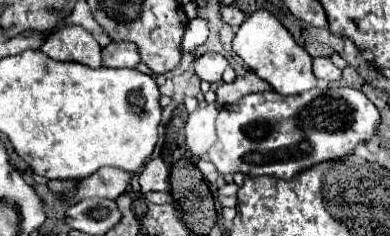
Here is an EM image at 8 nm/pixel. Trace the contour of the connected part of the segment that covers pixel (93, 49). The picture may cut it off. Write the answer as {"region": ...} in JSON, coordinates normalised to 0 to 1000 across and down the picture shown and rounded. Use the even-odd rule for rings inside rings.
{"region":[[[159,102],[133,127],[103,212],[154,263],[205,263],[231,288],[262,280],[251,178],[200,102]]]}

